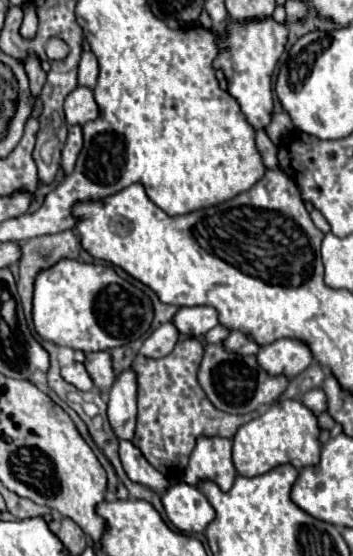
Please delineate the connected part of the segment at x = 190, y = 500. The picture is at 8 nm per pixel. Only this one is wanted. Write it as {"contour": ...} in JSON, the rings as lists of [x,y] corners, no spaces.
{"contour":[[[185,482],[169,486],[161,500],[169,520],[181,532],[205,532],[215,518],[215,510],[201,490]]]}

